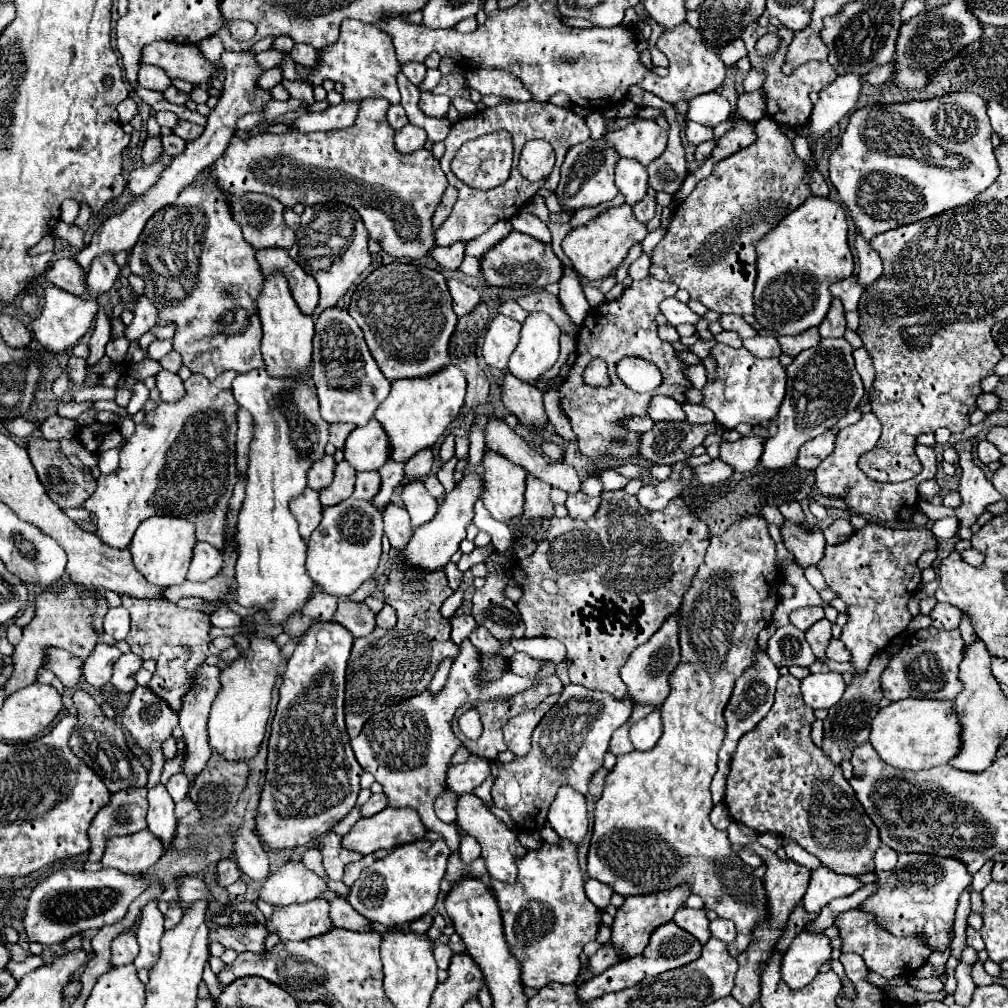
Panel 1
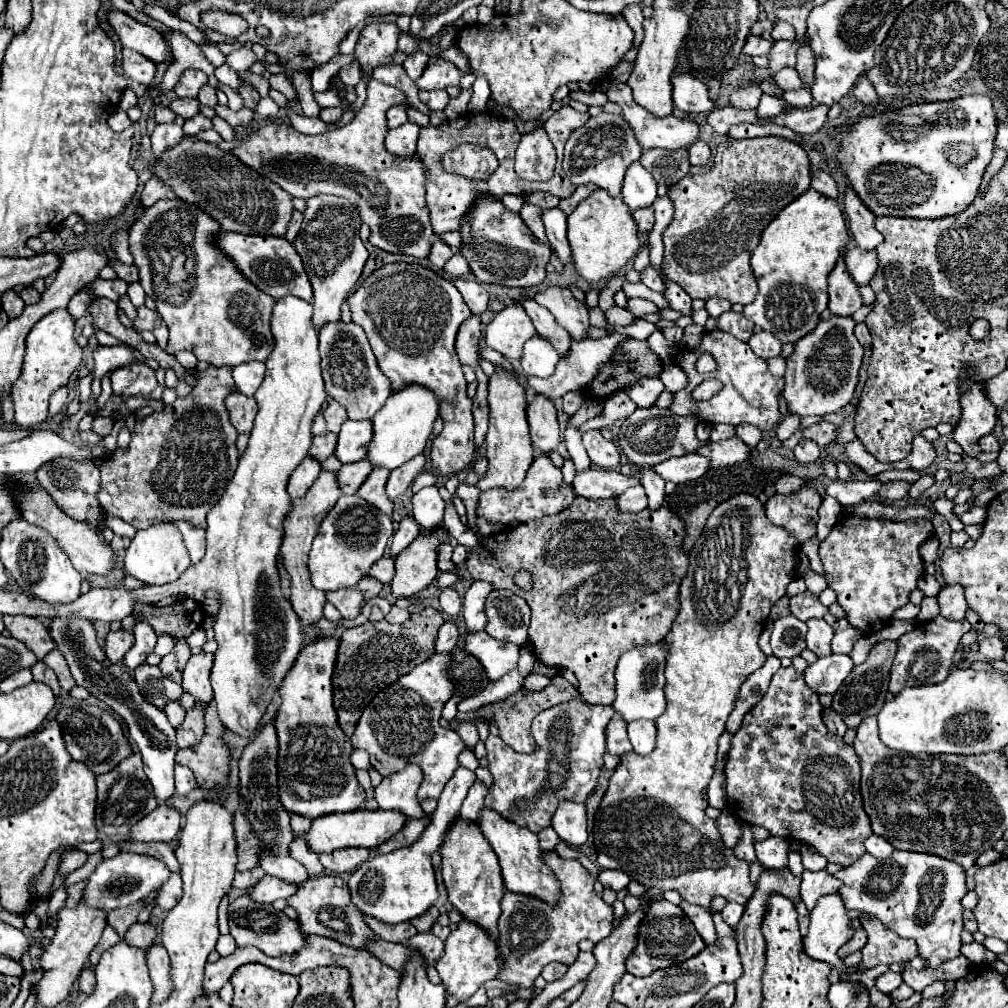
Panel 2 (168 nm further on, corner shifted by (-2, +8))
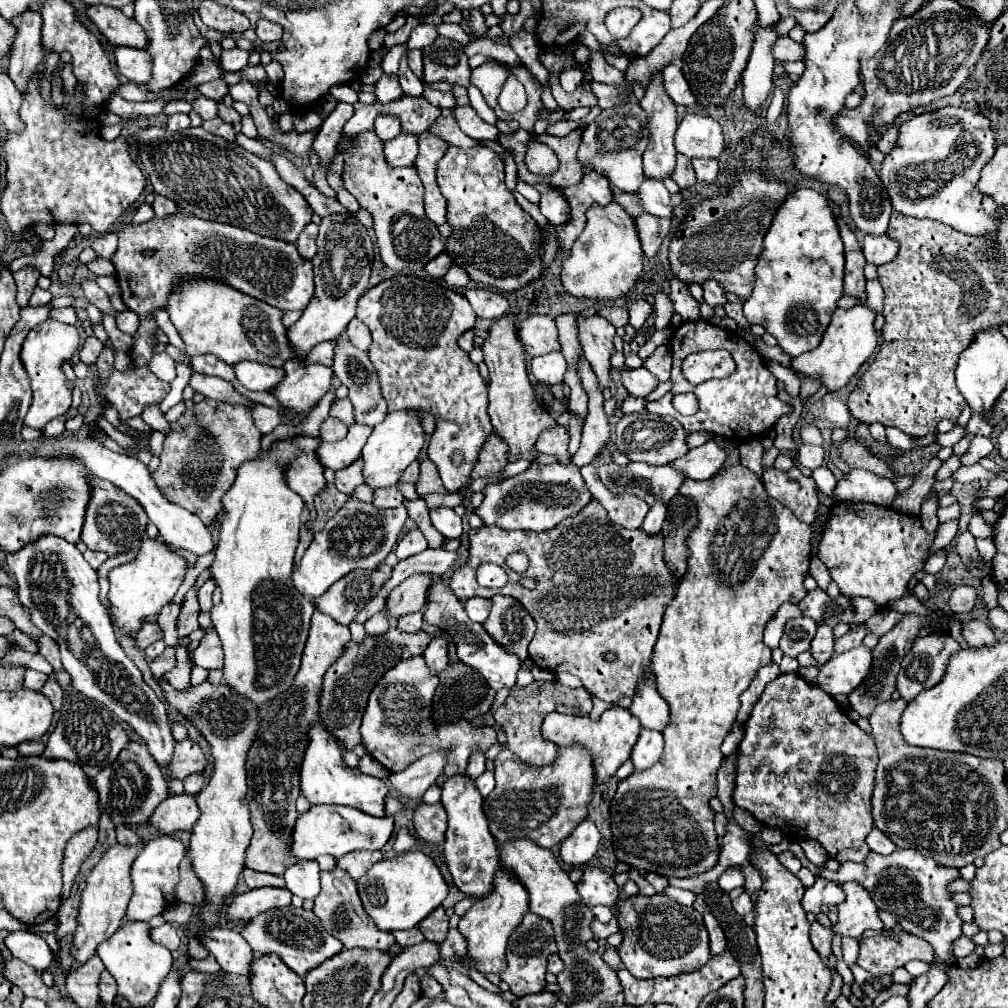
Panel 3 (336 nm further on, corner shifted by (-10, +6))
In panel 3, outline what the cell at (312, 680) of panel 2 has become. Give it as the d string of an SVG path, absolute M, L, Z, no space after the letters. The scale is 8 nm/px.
M314 721L314 725L310 725L310 745L304 753L300 769L302 795L312 805L348 805L368 815L384 817L384 797L388 789L384 787L382 779L350 769L342 761L342 753L346 751L342 749L342 745L338 745L338 741L334 741L334 735L322 725L322 721Z

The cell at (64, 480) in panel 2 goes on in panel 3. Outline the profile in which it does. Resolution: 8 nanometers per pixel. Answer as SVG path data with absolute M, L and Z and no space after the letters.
M88 477L88 479L90 479L92 495L90 495L90 501L86 507L86 517L84 517L84 527L82 527L80 539L86 543L88 549L104 551L110 557L124 553L132 547L138 547L140 539L144 537L144 529L148 525L148 517L146 517L146 511L142 509L142 505L108 481L102 481L98 477Z

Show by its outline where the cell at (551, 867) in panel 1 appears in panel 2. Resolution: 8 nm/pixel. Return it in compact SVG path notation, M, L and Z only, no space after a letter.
M556 851L544 853L544 861L562 885L558 905L548 907L540 899L514 893L504 893L500 903L502 915L498 919L498 947L502 967L498 979L508 985L518 985L520 989L530 989L542 967L552 961L572 965L578 957L578 941L590 939L598 943L614 929L614 909L594 891L594 879L582 863L560 859Z

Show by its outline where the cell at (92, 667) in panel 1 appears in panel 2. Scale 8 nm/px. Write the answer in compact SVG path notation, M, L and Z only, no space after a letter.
M124 629L110 631L106 637L106 657L112 663L118 663L132 649L132 645L134 645L134 633L132 631L124 631Z

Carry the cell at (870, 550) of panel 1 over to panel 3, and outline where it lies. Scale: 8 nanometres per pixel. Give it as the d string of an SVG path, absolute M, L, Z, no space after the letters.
M840 501L826 523L818 557L830 567L832 581L840 587L842 595L868 597L880 609L888 609L890 601L910 595L908 581L924 569L932 541L934 533L922 527L920 517L872 503Z

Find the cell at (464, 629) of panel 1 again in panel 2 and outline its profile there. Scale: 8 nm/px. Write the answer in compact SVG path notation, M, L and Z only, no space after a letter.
M444 623L434 641L434 653L450 653L458 643L458 629L454 623Z

